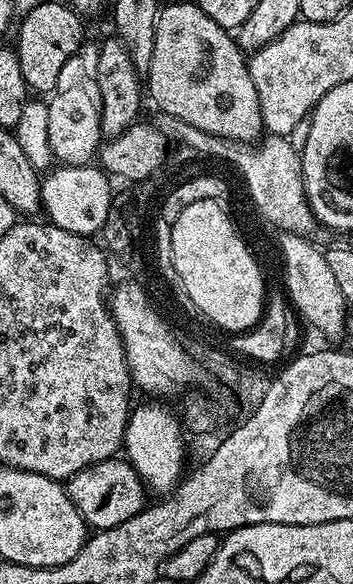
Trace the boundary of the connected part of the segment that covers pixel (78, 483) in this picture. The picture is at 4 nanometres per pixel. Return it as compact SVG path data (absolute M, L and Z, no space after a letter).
M123 458L102 460L89 466L73 474L71 479L66 481L65 487L81 518L95 530L121 526L121 522L129 522L133 514L143 511L145 507L145 485L140 480L137 470Z

